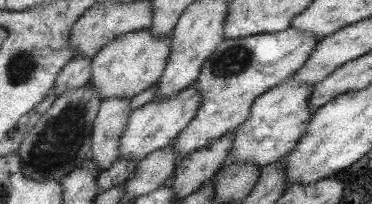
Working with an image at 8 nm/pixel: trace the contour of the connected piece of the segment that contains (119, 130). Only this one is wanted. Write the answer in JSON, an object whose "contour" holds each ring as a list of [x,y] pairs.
{"contour":[[[110,97],[103,100],[100,106],[92,134],[92,159],[100,172],[110,169],[116,161],[119,161],[120,138],[127,129],[132,113],[130,103],[131,99]]]}

